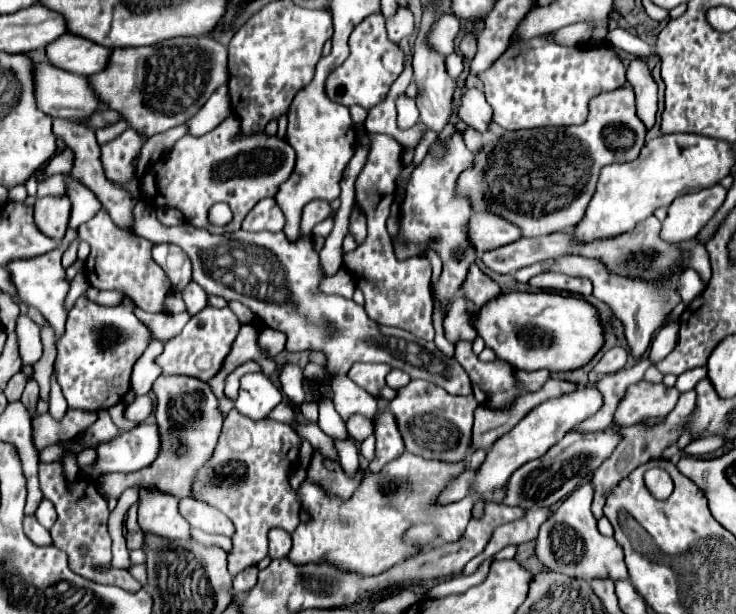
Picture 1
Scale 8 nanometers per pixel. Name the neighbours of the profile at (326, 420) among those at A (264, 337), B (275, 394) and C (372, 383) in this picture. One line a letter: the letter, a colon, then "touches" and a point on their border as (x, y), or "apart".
A: apart
B: apart
C: apart

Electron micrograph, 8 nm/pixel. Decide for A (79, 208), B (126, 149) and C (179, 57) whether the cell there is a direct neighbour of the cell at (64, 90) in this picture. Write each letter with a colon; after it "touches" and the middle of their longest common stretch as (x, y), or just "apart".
A: apart
B: apart
C: touches (94, 91)

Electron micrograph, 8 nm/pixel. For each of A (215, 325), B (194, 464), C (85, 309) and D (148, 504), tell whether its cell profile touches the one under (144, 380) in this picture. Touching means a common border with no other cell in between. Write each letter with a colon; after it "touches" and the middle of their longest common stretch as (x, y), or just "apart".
A: touches (157, 363)
B: touches (154, 381)
C: touches (136, 362)
D: apart

